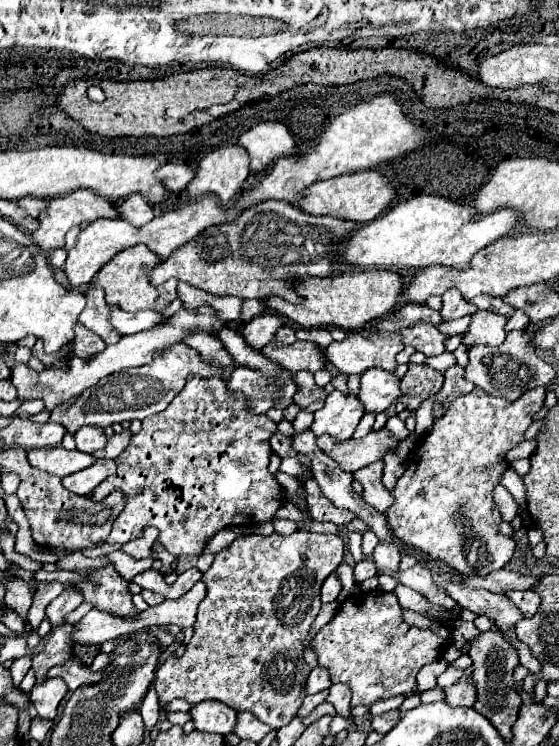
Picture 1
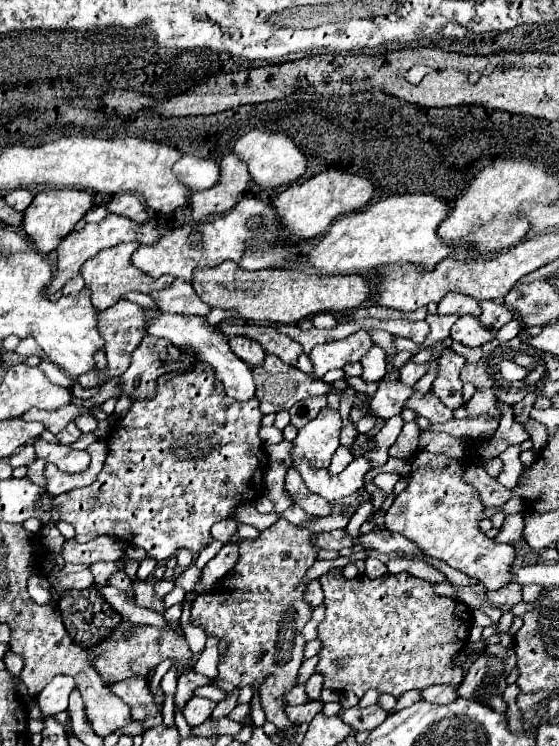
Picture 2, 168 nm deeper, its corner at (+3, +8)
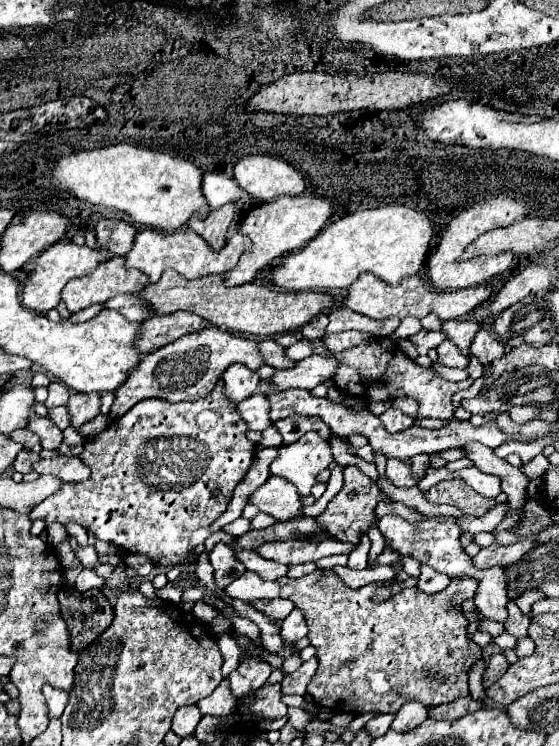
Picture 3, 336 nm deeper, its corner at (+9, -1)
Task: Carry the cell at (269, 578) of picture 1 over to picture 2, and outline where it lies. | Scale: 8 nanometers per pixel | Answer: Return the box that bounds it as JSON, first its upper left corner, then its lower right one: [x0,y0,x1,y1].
[191,518,317,730]

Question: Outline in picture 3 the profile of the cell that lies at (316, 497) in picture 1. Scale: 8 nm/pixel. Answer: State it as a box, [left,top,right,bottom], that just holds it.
[249,477,303,521]

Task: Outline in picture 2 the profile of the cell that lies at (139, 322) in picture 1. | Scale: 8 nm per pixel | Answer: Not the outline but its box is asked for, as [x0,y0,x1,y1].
[147,312,255,402]

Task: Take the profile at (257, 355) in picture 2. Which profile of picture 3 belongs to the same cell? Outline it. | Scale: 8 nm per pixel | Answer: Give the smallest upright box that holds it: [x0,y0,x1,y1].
[223,365,259,403]

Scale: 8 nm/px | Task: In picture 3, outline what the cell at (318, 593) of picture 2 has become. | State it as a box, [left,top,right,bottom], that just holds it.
[281,607,309,643]

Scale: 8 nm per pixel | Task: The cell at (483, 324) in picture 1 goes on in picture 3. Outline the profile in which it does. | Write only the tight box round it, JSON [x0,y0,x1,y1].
[437,339,469,369]

